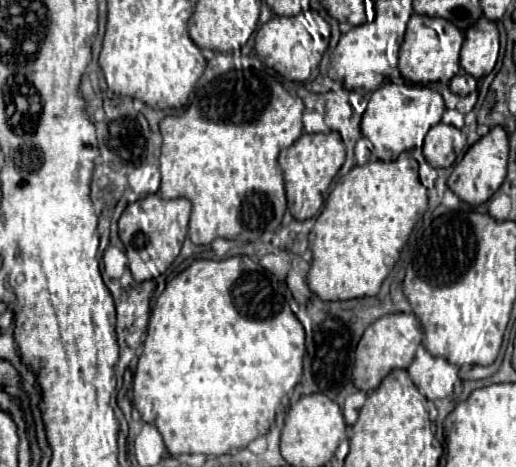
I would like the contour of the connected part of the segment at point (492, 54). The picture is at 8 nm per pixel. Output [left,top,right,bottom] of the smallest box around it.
[461,18,499,78]

